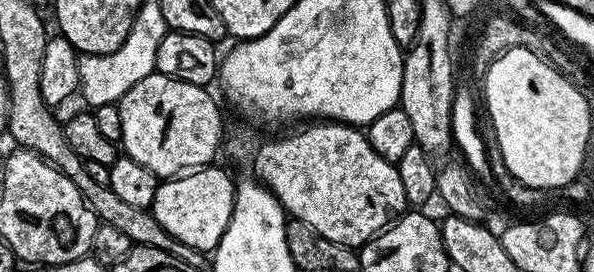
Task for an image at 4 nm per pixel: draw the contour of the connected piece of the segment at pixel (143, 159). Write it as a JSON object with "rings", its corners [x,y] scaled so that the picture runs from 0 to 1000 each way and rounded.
{"rings":[[[264,265],[236,294],[197,379],[205,460],[202,537],[210,577],[242,603],[268,662],[355,607],[365,585],[367,533],[375,533],[377,493],[374,507],[374,419],[354,338],[348,320],[310,309],[310,294]]]}

